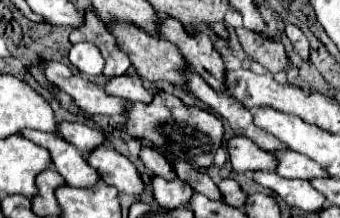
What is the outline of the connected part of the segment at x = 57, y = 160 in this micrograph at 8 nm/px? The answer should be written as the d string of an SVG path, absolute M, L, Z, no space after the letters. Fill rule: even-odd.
M21 130L21 136L49 150L53 166L63 176L65 184L75 188L89 188L95 186L95 182L99 182L97 170L93 170L85 162L85 156L81 156L75 146L69 146L69 142L65 142L57 132Z

